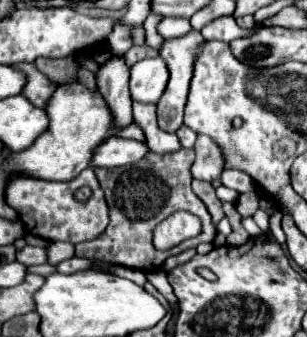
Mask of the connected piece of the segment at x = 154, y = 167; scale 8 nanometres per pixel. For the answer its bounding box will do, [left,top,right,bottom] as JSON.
[76,148,212,272]

